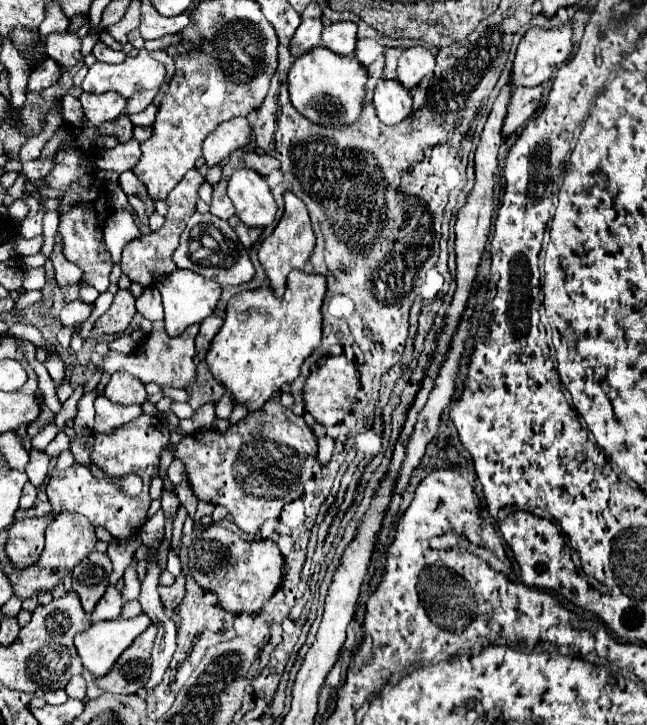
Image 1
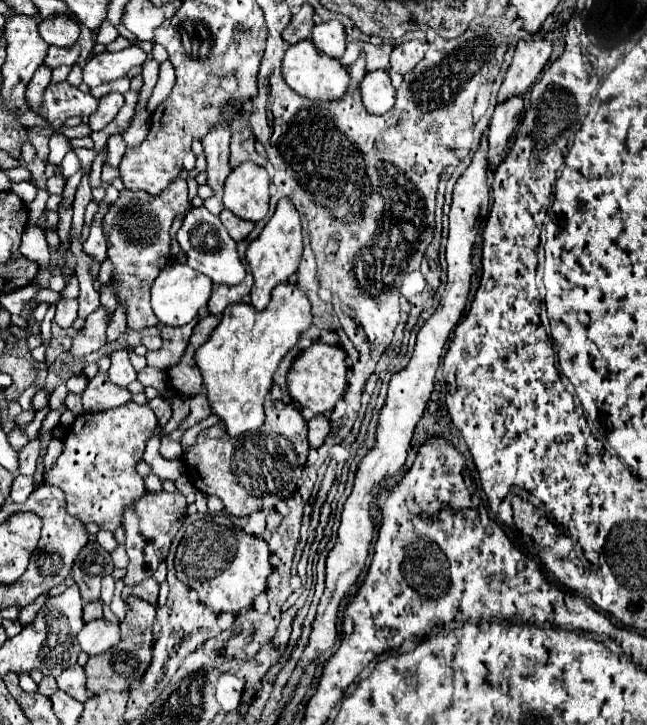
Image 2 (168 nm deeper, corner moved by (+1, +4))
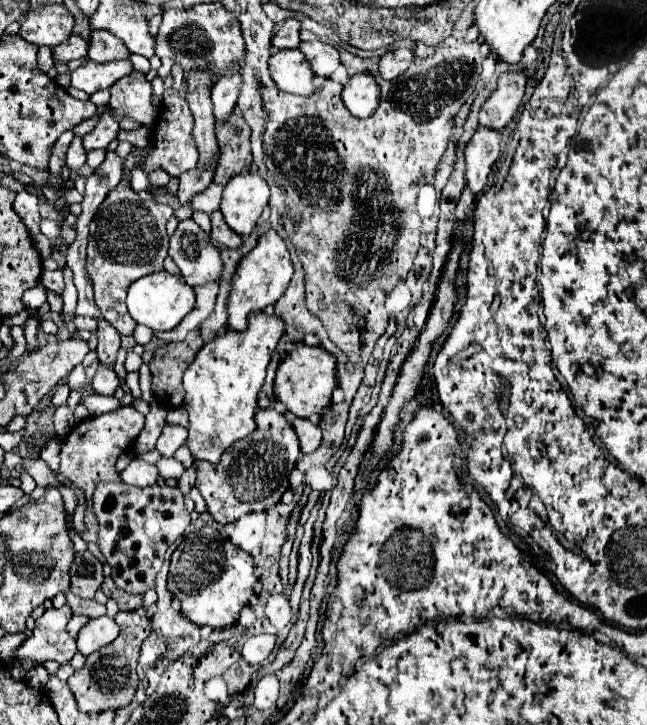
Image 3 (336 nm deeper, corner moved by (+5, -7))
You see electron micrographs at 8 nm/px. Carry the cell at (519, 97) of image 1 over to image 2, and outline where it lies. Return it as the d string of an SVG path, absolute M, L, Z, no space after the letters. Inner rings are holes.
M512 96L510 100L496 106L494 116L490 120L488 140L490 140L490 158L496 154L502 154L508 146L510 136L514 134L520 118L524 112L524 98Z

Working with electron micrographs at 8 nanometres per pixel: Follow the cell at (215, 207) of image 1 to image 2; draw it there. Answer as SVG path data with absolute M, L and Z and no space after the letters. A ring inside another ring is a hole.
M220 124L216 126L210 134L206 134L202 138L204 144L204 154L206 154L206 162L208 162L208 186L212 188L212 196L204 200L204 206L210 206L212 214L220 214L224 210L222 204L222 186L224 180L228 178L228 174L232 172L230 168L230 124Z

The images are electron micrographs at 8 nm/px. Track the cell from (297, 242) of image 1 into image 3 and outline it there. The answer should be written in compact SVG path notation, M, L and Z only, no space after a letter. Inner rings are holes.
M270 229L268 233L264 233L254 251L250 251L248 255L242 257L242 263L238 263L238 271L234 273L234 277L230 279L230 297L226 303L228 309L228 327L234 331L244 331L248 321L248 313L252 311L264 311L268 305L274 305L282 293L286 291L290 279L292 279L292 261L290 261L290 253L284 245L284 241L278 237L278 233L274 229Z

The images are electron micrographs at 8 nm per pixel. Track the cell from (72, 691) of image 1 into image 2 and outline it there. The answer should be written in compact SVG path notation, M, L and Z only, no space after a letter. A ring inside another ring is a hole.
M74 664L70 666L66 672L62 672L56 678L60 690L64 690L66 694L70 694L74 700L78 702L86 702L88 700L88 692L86 692L86 676L84 676L84 668Z

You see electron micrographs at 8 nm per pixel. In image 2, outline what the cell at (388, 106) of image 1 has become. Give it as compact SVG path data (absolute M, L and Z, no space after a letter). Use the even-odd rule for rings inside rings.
M386 70L368 72L360 84L362 102L370 114L386 114L394 108L396 88L392 86L390 74Z

